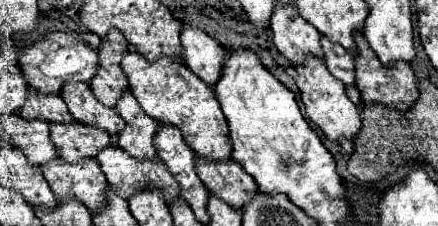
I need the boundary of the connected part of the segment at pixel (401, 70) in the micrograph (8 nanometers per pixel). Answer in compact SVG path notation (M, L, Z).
M360 31L354 33L354 43L358 49L358 55L354 57L356 63L356 87L362 93L364 101L374 101L374 103L384 103L384 105L394 105L396 109L410 107L418 99L418 81L412 73L412 67L406 61L396 61L394 67L386 67L380 63L378 55L374 55L372 47L366 43L364 35Z

